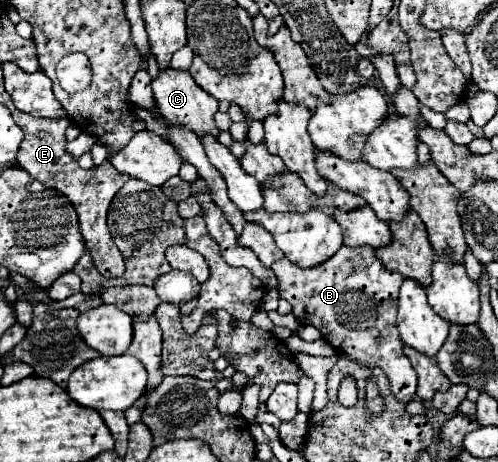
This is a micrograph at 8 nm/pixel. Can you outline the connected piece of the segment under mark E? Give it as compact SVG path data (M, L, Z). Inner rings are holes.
M21 114L25 118L19 120L25 132L25 138L19 146L17 152L17 164L19 168L23 168L25 172L29 172L31 178L39 180L43 186L47 188L55 188L59 190L63 196L69 198L69 202L73 204L77 216L79 216L79 232L85 240L85 246L93 258L95 268L109 278L117 278L123 274L125 270L125 262L121 258L121 252L115 248L115 242L109 234L107 228L107 210L109 204L113 200L113 196L119 192L119 188L129 180L125 174L119 174L111 162L103 162L97 168L91 170L83 170L79 168L77 160L65 152L65 130L69 126L67 120L57 120L57 118L31 118L29 114Z

